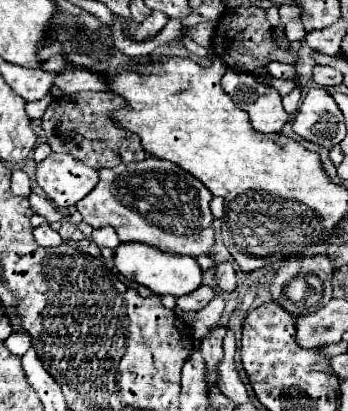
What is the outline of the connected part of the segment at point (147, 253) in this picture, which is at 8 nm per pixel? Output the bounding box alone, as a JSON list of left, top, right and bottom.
[114,243,202,297]

